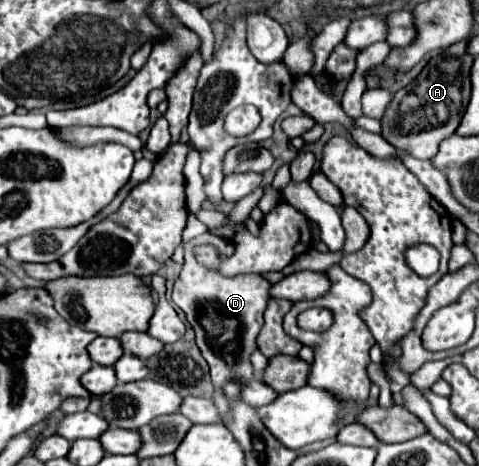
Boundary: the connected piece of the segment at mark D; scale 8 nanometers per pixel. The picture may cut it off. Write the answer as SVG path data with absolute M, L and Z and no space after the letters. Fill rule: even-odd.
M203 233L183 245L185 251L185 265L173 283L171 301L185 313L187 321L195 329L197 347L201 349L205 361L211 367L211 379L215 387L223 387L227 381L235 379L243 385L247 385L253 379L253 365L251 365L251 353L257 351L257 335L263 327L263 313L269 301L269 289L271 283L263 275L237 275L237 277L223 277L211 269L205 269L199 265L193 257L193 247L197 243L213 243L223 255L233 253L233 241L217 237L213 233ZM201 307L209 309L209 313L215 315L215 325L219 331L223 331L223 337L209 335L207 329L201 323Z

